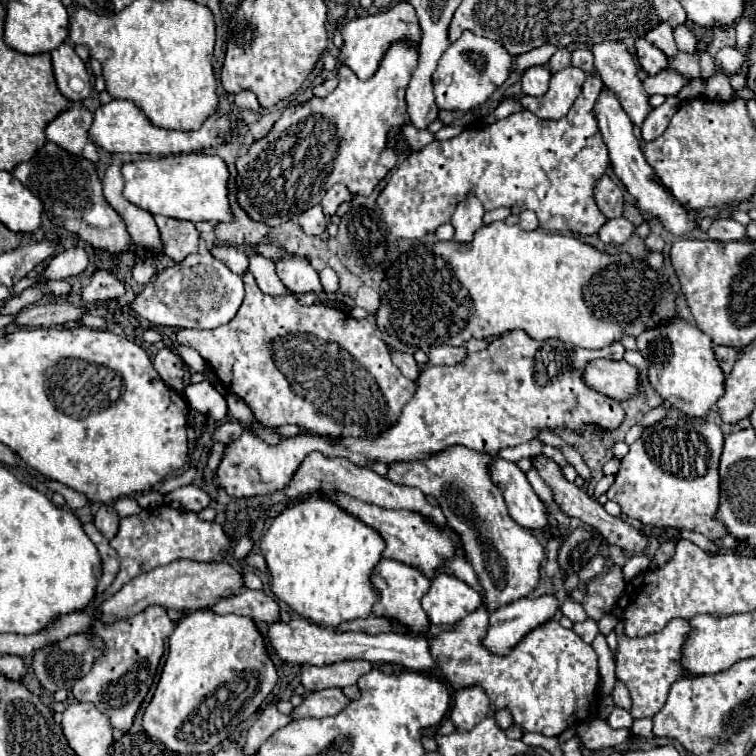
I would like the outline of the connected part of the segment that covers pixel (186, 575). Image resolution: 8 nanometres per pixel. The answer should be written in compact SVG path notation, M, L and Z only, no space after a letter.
M179 559L169 565L157 567L145 575L139 575L131 579L117 595L103 601L97 611L103 613L105 621L115 621L123 617L131 617L139 611L143 611L149 605L161 605L165 609L203 609L211 607L217 601L223 601L231 595L237 595L245 587L243 573L229 565L229 563L205 563L205 561L191 561L191 559Z

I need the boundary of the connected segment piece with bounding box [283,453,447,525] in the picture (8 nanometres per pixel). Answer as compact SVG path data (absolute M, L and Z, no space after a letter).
M309 453L309 457L305 457L305 461L299 465L299 469L293 475L293 479L289 481L289 485L283 489L283 493L287 497L297 497L301 493L309 493L311 489L321 489L321 487L323 489L341 489L343 493L347 493L347 495L351 495L355 499L379 505L383 509L417 511L417 513L429 517L437 525L447 525L441 509L435 507L435 505L429 505L425 495L419 489L413 489L409 485L397 485L397 483L389 481L387 477L377 475L369 467L353 465L353 461L349 461L347 457L325 457L323 453Z

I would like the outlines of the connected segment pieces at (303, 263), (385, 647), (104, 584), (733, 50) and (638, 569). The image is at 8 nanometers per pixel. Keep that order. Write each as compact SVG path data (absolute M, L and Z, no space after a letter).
M291 257L291 259L281 259L275 265L277 277L281 283L295 291L295 293L307 293L307 291L323 291L319 273L311 267L309 259L305 257Z
M293 615L289 623L277 621L271 625L267 639L271 641L273 649L279 653L283 661L289 665L331 665L337 661L347 659L365 659L369 663L397 663L407 669L415 671L429 671L435 667L435 661L429 653L429 643L425 637L411 637L407 633L379 633L379 635L367 635L367 633L343 633L335 631L333 627L321 627L305 617Z
M85 523L83 529L85 529L85 533L89 535L89 539L95 543L95 547L99 549L99 555L101 555L101 559L103 559L103 577L101 577L101 581L99 581L99 585L97 585L97 593L101 595L101 593L113 583L113 579L115 579L117 573L119 573L119 557L117 557L117 551L115 551L115 549L109 545L109 541L95 529L93 523Z
M723 47L715 59L719 61L719 71L725 75L735 75L741 73L743 67L747 65L749 59L749 47L747 49L739 49L739 47Z
M635 555L635 557L631 557L625 565L623 565L623 569L621 569L621 573L623 573L623 579L629 583L633 577L637 577L637 573L643 573L647 567L649 567L649 557L647 555Z

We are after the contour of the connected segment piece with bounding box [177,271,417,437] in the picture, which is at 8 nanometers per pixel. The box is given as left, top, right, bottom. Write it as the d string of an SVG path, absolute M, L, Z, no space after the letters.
M249 271L245 273L243 283L247 289L243 305L227 325L211 331L181 329L177 333L177 341L199 351L227 391L239 395L255 411L263 425L281 427L295 423L319 435L377 437L377 433L383 433L389 425L399 421L401 409L407 399L413 397L417 385L391 363L387 345L381 341L373 319L357 321L351 315L323 303L305 307L291 295L265 295Z

